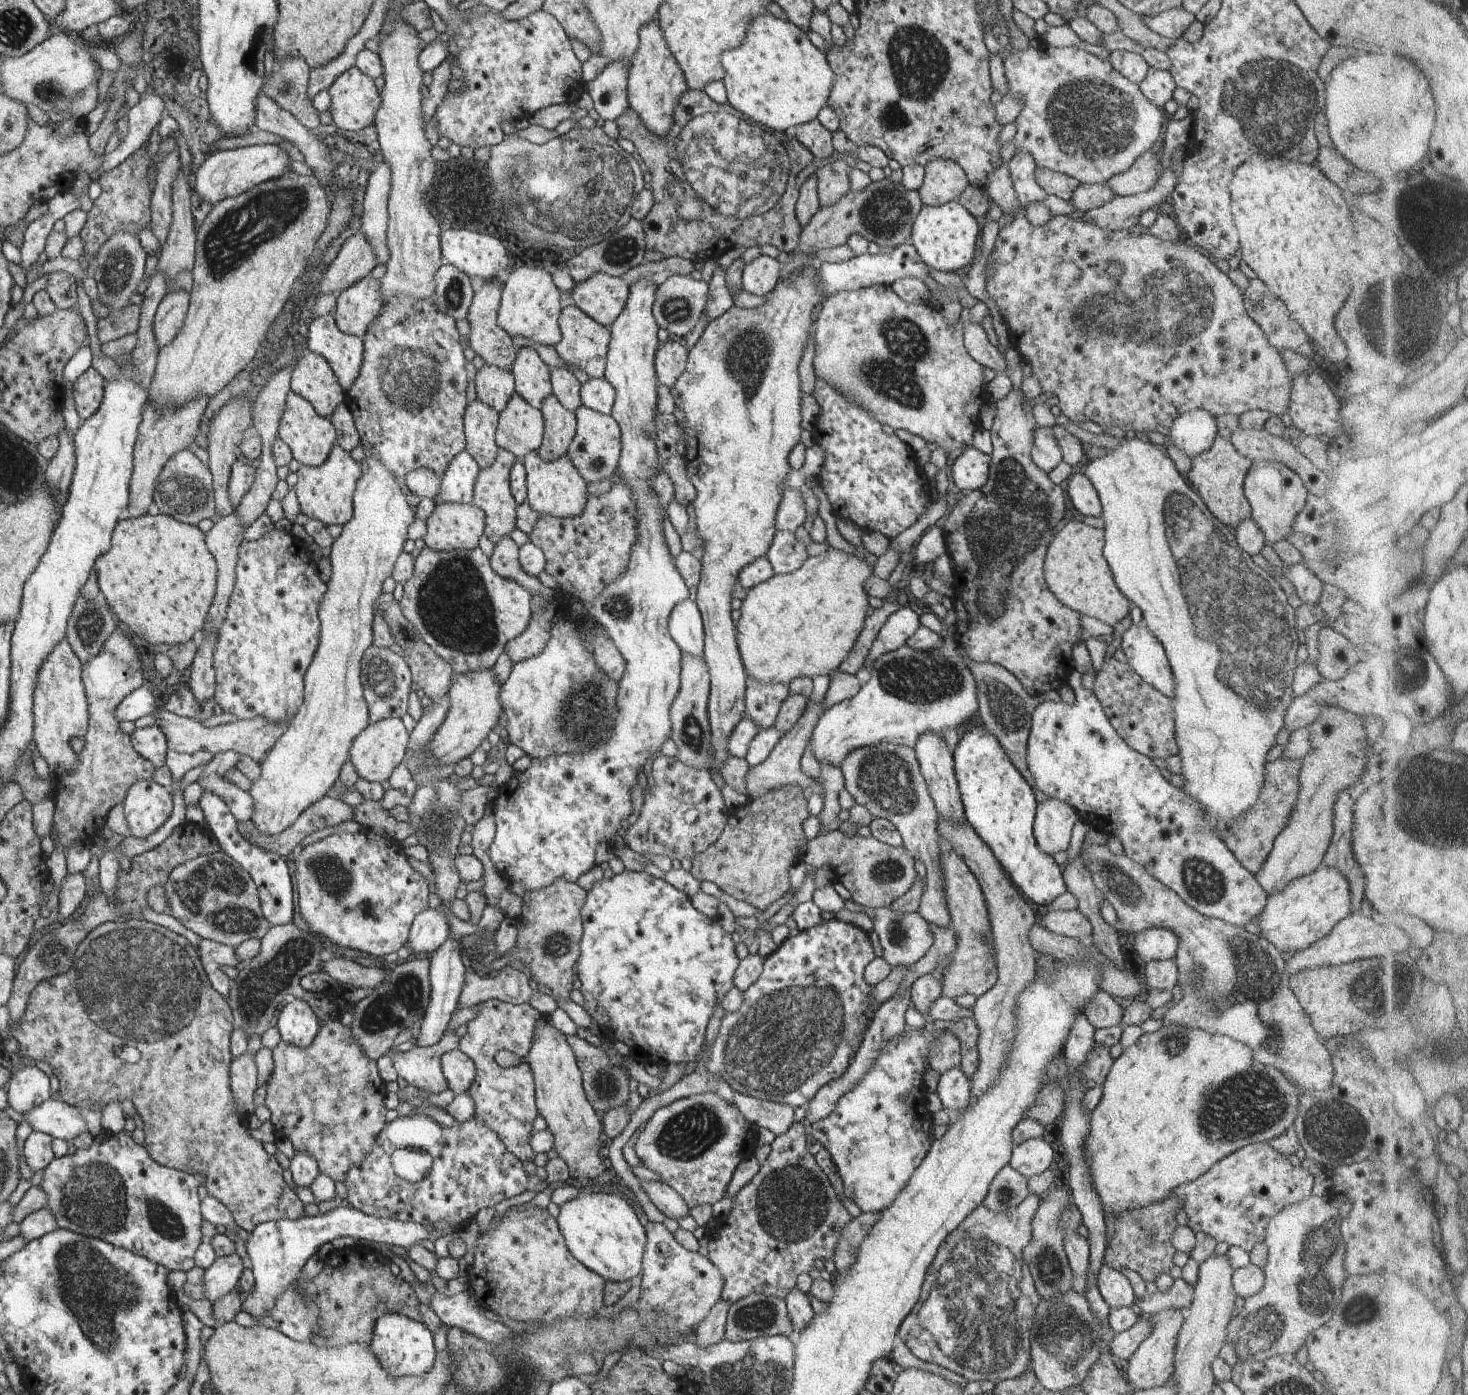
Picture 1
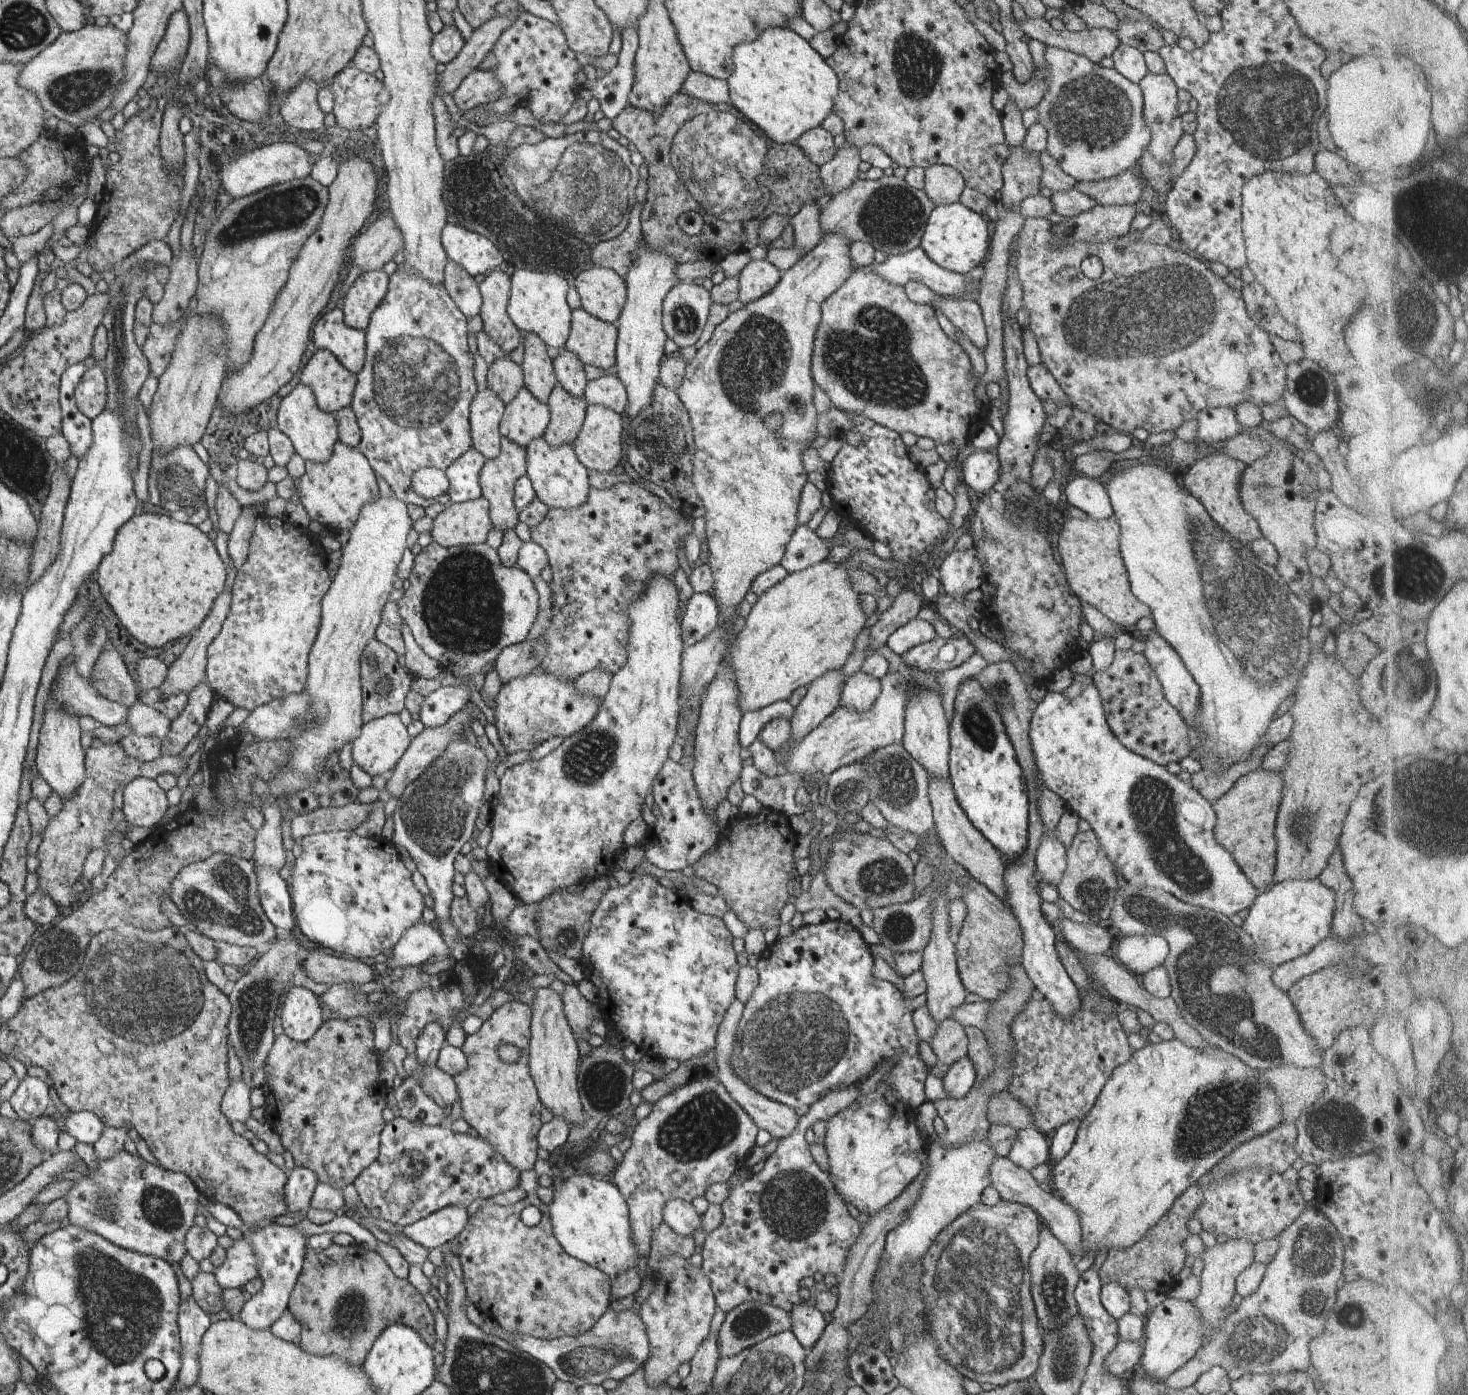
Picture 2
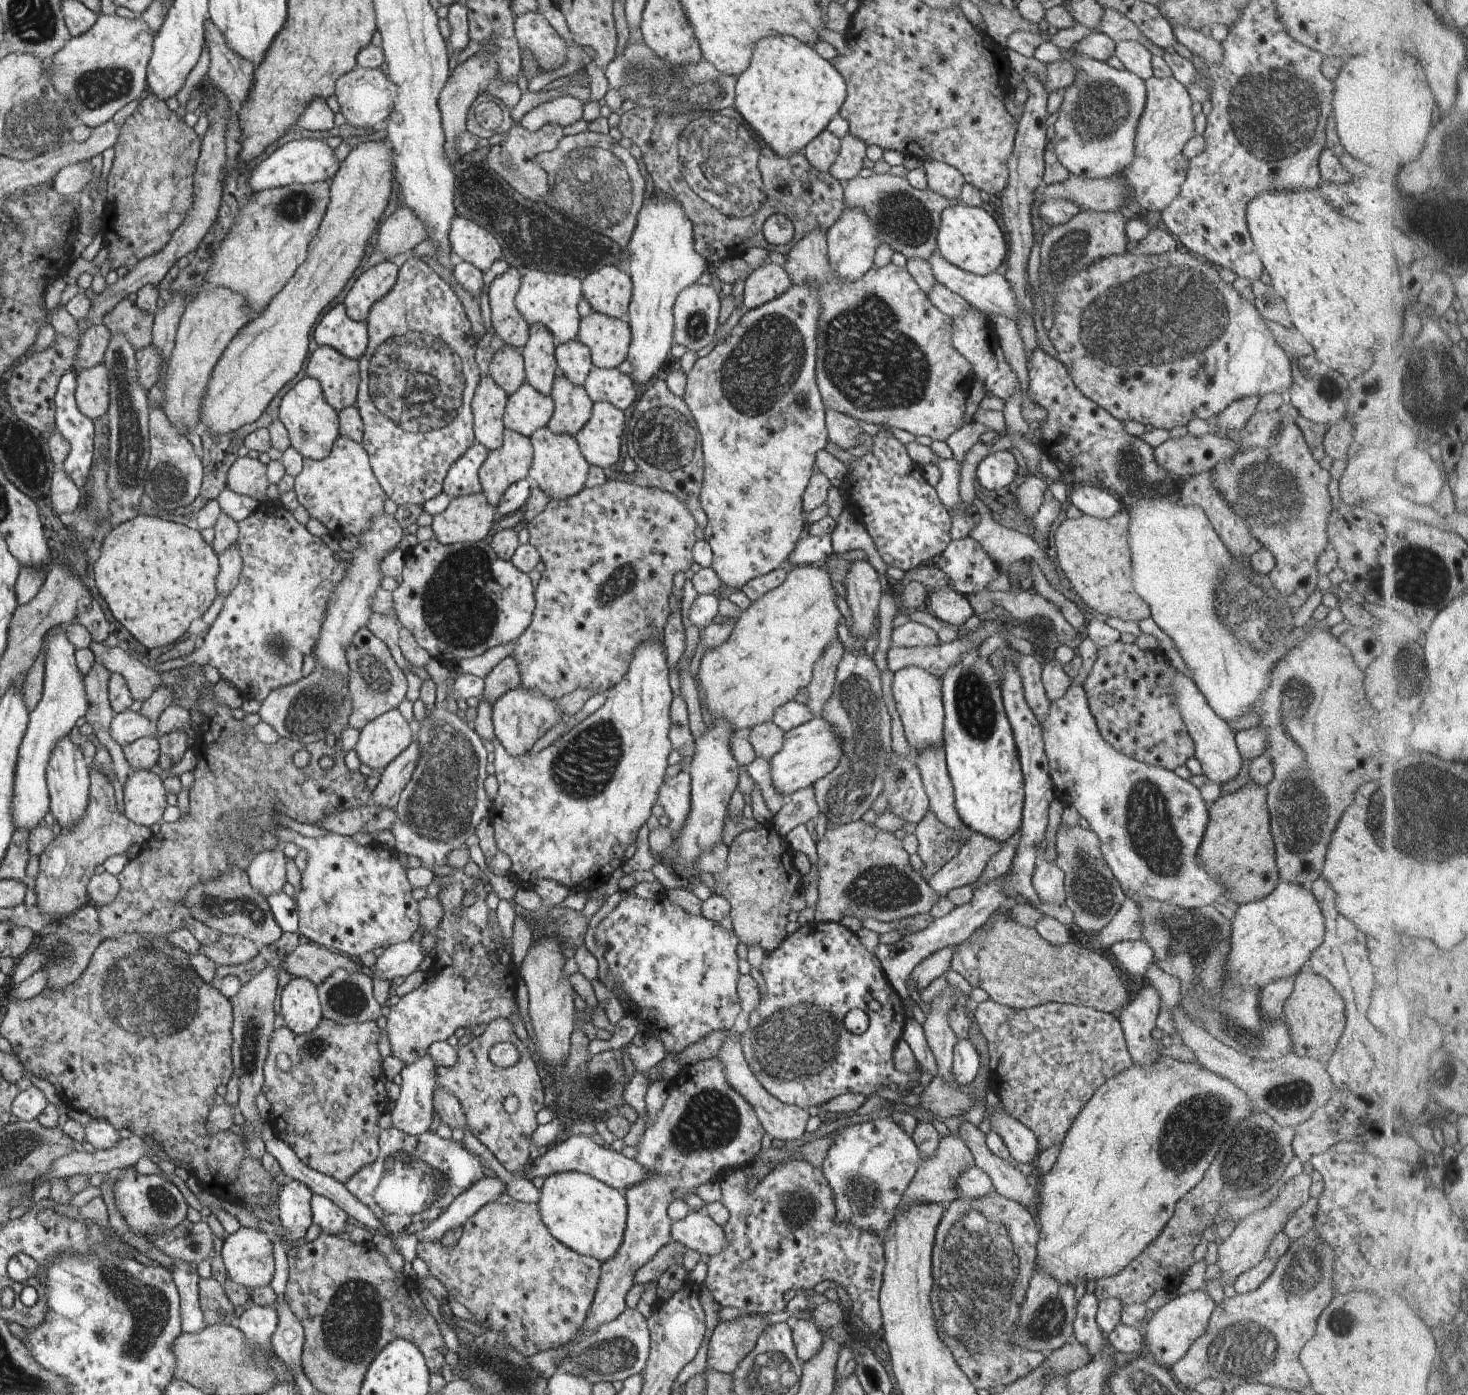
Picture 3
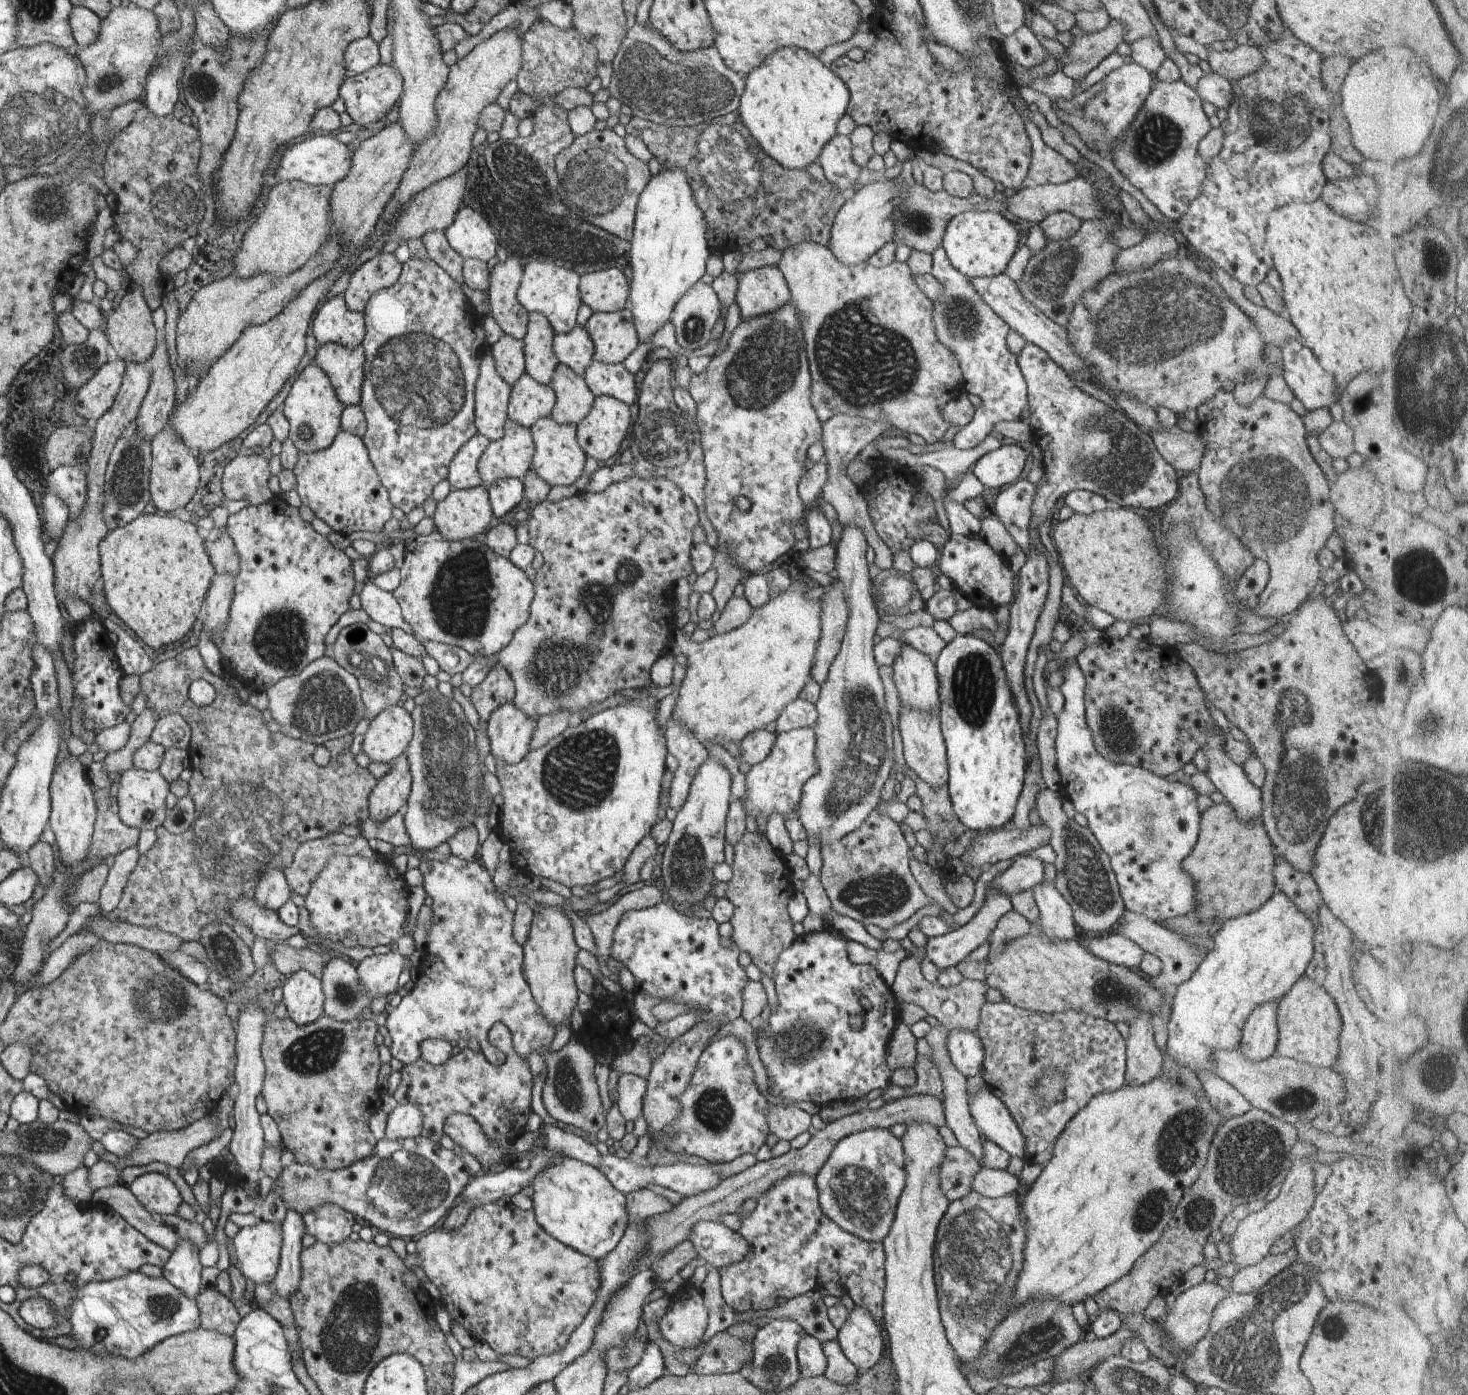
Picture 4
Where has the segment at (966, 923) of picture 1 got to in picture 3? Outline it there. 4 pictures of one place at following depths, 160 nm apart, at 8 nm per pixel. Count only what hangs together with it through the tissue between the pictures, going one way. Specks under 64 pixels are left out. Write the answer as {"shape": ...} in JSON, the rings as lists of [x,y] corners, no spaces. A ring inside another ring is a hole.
{"shape":[[[1007,911],[991,914],[983,926],[953,947],[950,970],[959,973],[971,987],[983,989],[989,999],[1013,1009],[1055,1002],[1111,1013],[1128,1004],[1127,983],[1118,977],[1112,961],[1075,942],[1051,946],[1033,927],[1011,920]]]}

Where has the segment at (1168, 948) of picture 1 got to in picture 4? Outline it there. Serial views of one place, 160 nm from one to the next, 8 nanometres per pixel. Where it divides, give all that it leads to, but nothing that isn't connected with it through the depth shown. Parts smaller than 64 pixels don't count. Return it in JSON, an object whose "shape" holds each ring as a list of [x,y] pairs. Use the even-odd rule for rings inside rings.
{"shape":[[[1115,932],[1109,934],[1109,936],[1102,935],[1100,938],[1087,938],[1082,945],[1093,956],[1123,966],[1123,968],[1140,967],[1144,954],[1144,951],[1139,946]]]}

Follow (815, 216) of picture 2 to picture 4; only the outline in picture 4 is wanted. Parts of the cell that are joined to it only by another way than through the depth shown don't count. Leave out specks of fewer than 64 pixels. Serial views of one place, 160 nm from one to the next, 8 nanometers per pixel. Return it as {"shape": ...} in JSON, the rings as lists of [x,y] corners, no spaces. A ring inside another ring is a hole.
{"shape":[[[804,241],[789,246],[781,251],[781,259],[776,267],[781,272],[787,289],[789,290],[790,302],[797,310],[797,320],[801,324],[803,332],[803,342],[805,342],[805,352],[807,352],[807,363],[811,378],[811,406],[816,413],[819,423],[825,422],[833,414],[845,414],[847,416],[857,416],[867,420],[885,420],[893,428],[901,432],[919,435],[926,444],[941,441],[948,428],[947,422],[941,418],[941,408],[951,399],[959,397],[964,390],[962,387],[963,376],[961,368],[957,363],[957,358],[953,356],[951,350],[947,350],[941,342],[937,342],[935,336],[935,326],[931,319],[933,304],[919,291],[917,284],[913,282],[913,274],[909,271],[906,263],[891,262],[888,266],[874,268],[867,261],[859,262],[857,265],[847,266],[833,256],[831,249],[821,244]]]}

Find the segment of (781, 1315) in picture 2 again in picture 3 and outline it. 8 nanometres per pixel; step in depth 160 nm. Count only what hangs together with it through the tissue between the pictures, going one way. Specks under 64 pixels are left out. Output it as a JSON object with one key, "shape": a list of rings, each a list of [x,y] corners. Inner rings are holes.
{"shape":[[[742,1312],[731,1321],[719,1322],[709,1338],[706,1369],[731,1375],[766,1326],[761,1316]]]}

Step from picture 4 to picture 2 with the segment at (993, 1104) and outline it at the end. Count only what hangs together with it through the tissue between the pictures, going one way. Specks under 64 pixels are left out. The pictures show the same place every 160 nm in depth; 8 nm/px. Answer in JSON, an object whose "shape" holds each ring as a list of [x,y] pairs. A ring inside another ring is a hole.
{"shape":[[[1034,1127],[1017,1129],[1006,1154],[1003,1154],[1011,1164],[1029,1172],[1049,1160],[1049,1148],[1045,1143],[1045,1136]]]}

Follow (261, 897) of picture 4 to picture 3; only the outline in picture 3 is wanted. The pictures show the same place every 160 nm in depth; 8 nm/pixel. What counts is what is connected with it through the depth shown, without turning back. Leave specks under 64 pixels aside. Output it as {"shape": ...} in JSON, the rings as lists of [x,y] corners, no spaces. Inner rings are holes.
{"shape":[[[281,846],[263,849],[244,871],[249,883],[265,898],[269,894],[282,892],[285,880],[285,858]]]}

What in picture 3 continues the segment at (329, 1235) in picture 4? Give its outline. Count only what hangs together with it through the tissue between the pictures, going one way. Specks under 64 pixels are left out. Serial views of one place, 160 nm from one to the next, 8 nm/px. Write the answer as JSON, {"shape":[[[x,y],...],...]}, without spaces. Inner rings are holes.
{"shape":[[[313,1195],[311,1210],[312,1223],[317,1224],[323,1233],[339,1236],[339,1232],[343,1232],[347,1212],[341,1210],[331,1200],[320,1195]]]}

